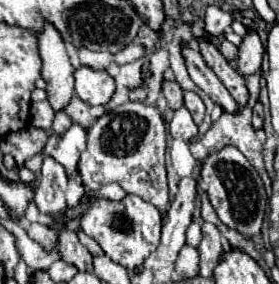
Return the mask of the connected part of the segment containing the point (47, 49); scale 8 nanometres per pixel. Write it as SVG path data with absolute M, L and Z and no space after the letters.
M46 24L46 30L38 34L38 40L40 40L40 56L44 62L42 78L48 82L46 86L48 102L58 112L70 102L74 94L74 76L72 76L74 68L66 56L64 42L54 26Z

